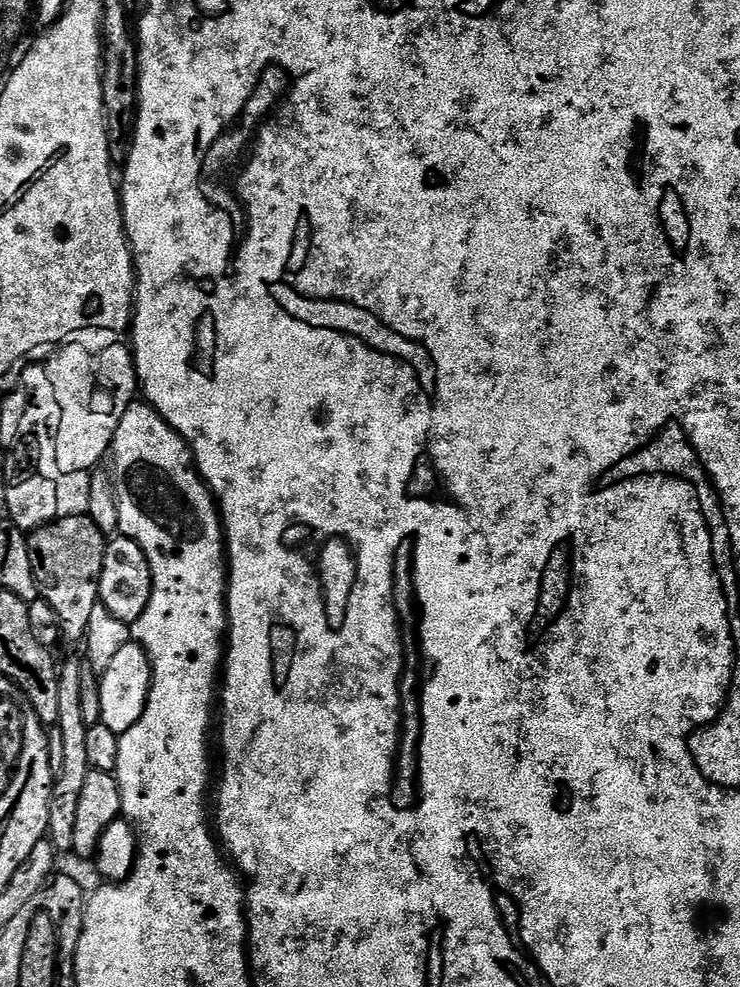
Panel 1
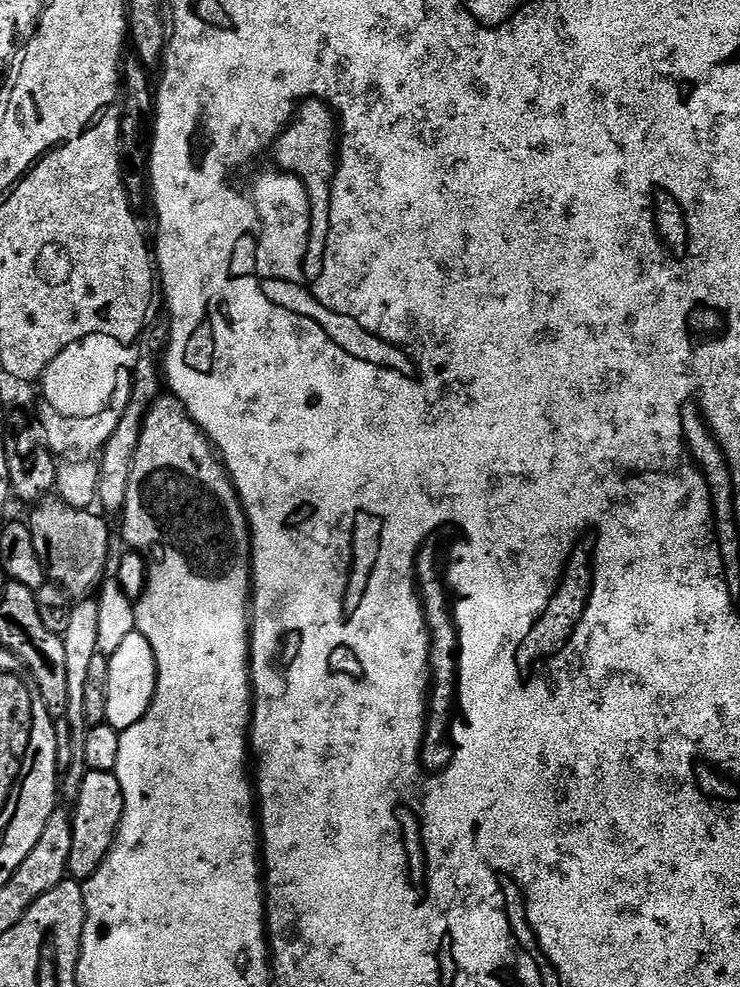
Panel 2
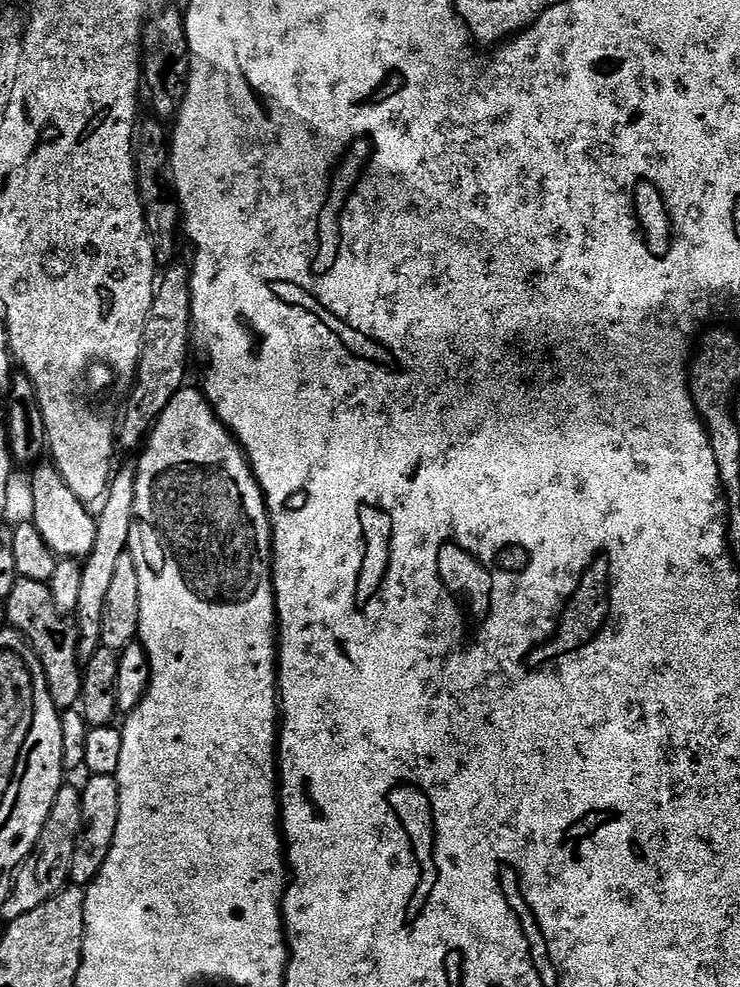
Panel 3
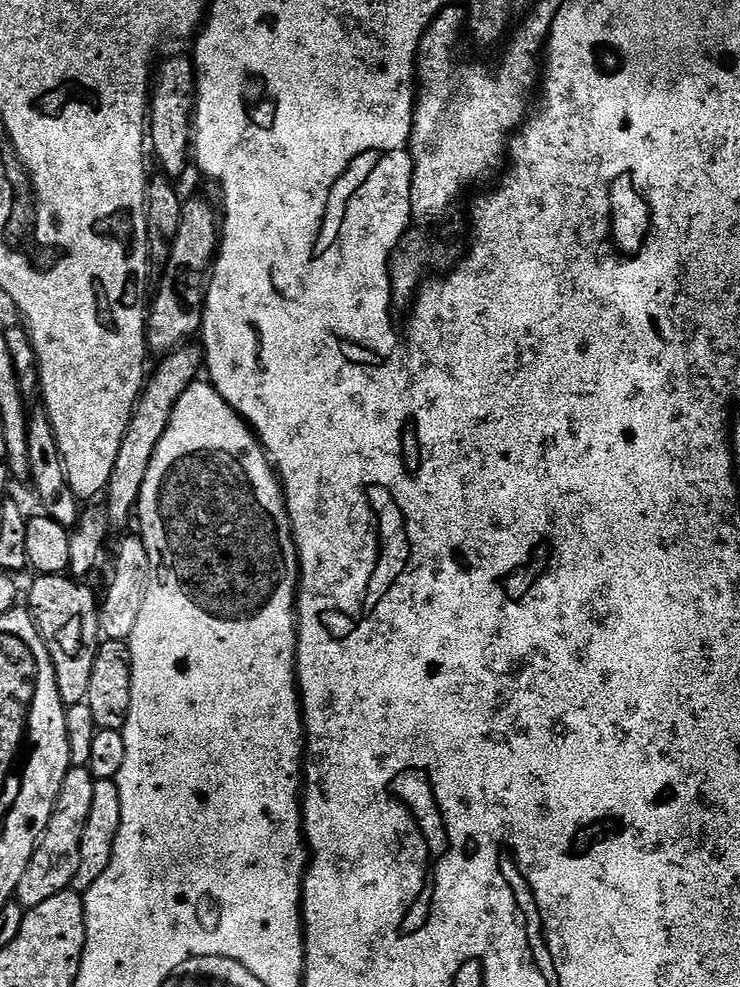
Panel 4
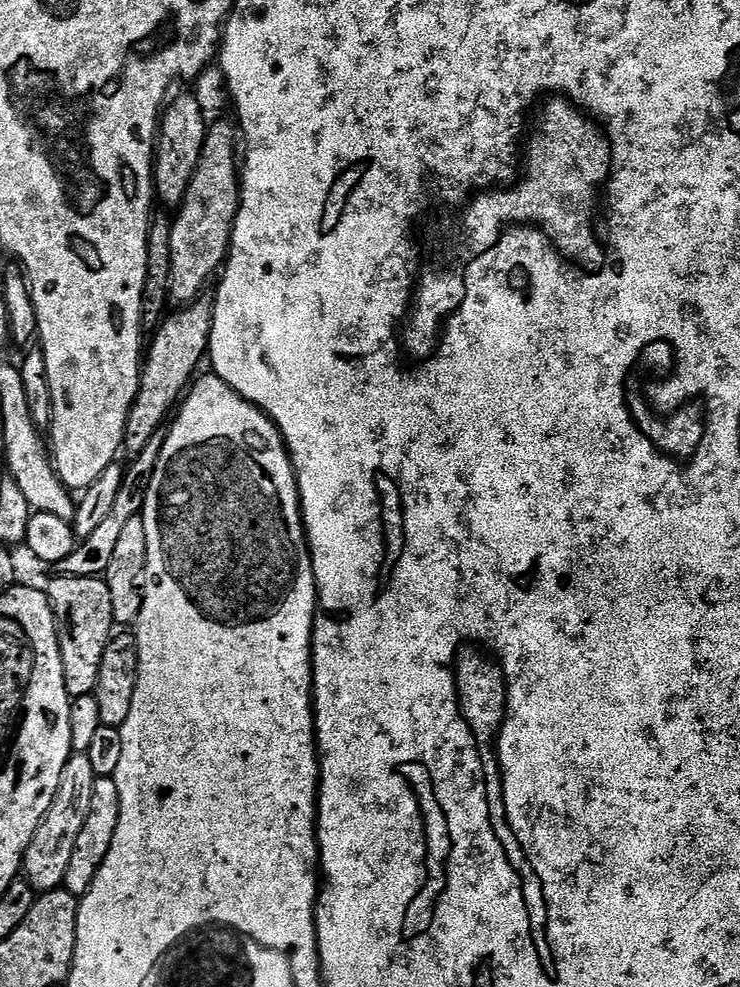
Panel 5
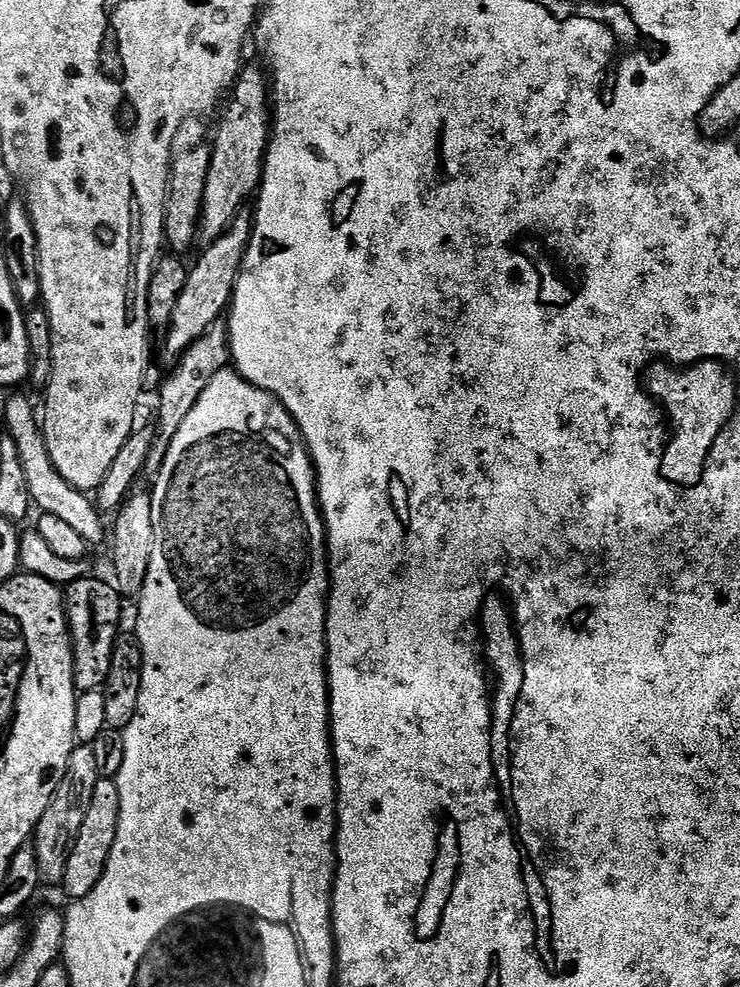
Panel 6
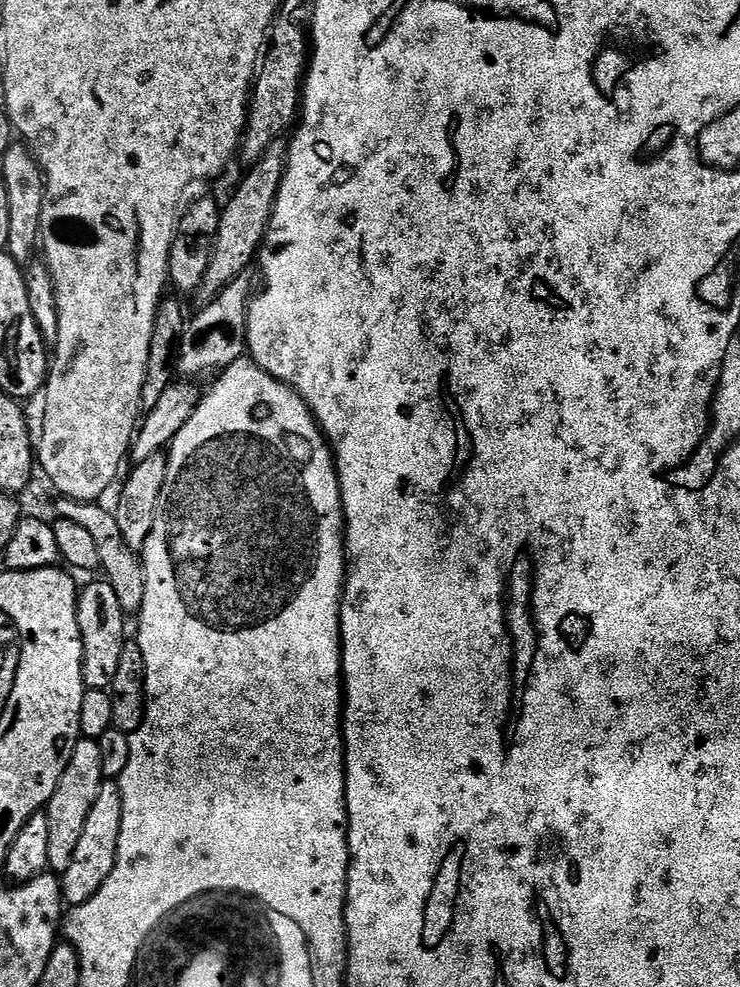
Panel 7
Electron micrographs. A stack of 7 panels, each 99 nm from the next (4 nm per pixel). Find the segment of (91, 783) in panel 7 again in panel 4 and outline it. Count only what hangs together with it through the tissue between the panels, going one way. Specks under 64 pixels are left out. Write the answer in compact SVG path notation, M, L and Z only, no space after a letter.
M71 767L64 781L60 783L60 793L56 805L48 819L48 825L36 841L36 849L16 887L15 903L26 910L54 898L54 894L67 892L73 887L80 861L82 830L90 812L90 802L94 800L96 780L87 768Z

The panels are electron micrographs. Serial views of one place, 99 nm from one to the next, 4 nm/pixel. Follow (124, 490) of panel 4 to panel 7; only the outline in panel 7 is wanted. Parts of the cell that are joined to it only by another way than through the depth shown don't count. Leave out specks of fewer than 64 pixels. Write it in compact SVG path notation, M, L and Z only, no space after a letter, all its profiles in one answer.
M281 138L273 142L262 154L258 163L247 169L248 173L240 180L240 185L232 192L228 201L223 201L218 222L218 234L214 238L214 246L210 254L210 266L206 266L206 278L200 283L199 303L205 305L217 296L234 278L245 275L248 267L253 267L264 243L264 236L270 226L270 218L274 214L274 206L278 198L278 190L282 186L282 178L288 161L288 140Z

